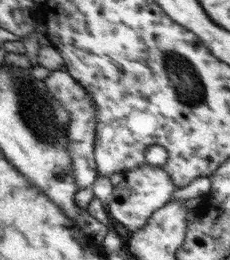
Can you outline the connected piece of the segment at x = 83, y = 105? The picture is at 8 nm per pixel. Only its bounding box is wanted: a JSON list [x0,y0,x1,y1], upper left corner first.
[43,70,98,189]

